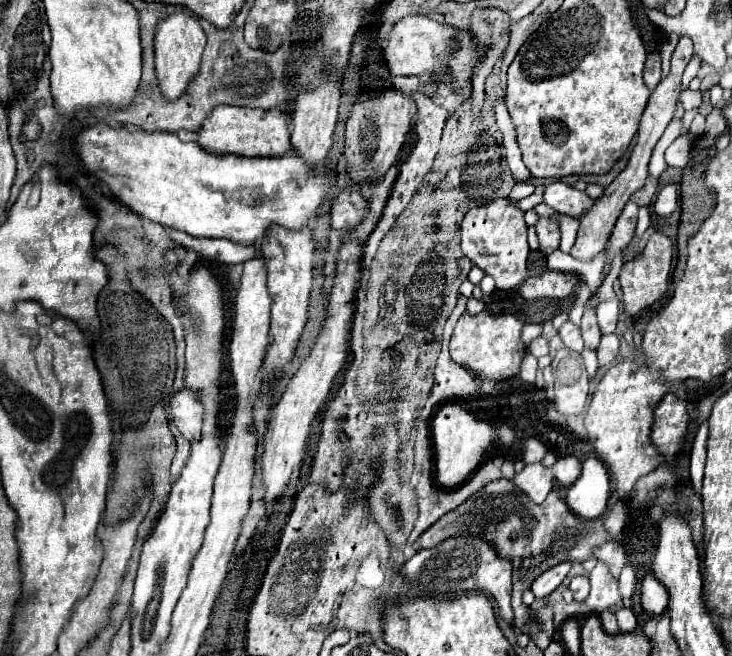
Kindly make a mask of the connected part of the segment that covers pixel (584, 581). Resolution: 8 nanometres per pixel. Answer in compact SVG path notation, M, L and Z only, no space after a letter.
M576 576L576 578L572 578L570 590L572 590L576 602L586 600L588 594L590 594L590 582L588 582L588 578L586 578L586 576Z

